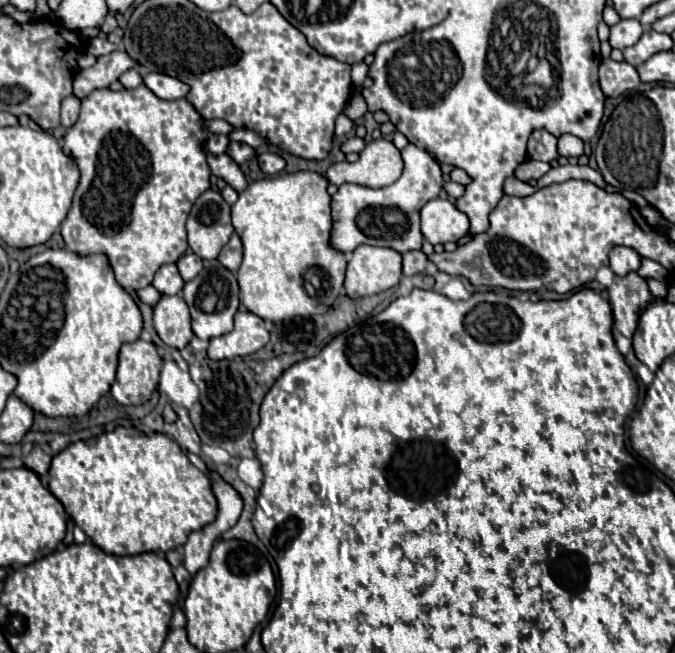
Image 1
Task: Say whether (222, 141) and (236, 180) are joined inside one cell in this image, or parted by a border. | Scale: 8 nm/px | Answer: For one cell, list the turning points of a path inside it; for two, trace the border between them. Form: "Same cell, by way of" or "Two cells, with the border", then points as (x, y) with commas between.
Two cells, with the border (206, 143), (207, 149), (212, 154), (220, 155), (226, 153)

